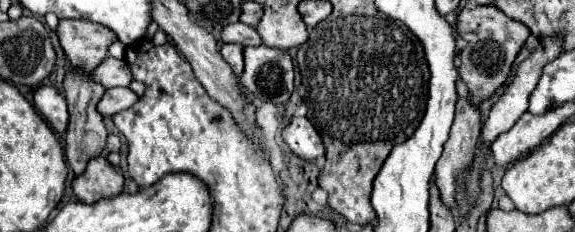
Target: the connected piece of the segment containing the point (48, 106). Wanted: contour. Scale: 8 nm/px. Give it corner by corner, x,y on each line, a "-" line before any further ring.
39,86
33,94
33,106
53,130
57,130
59,134
65,134
67,106
65,106
63,94
59,94
53,86

